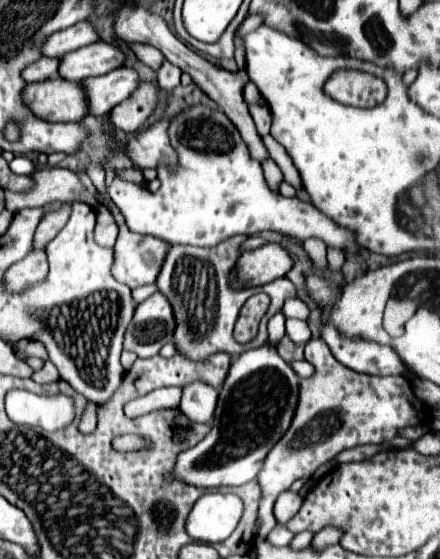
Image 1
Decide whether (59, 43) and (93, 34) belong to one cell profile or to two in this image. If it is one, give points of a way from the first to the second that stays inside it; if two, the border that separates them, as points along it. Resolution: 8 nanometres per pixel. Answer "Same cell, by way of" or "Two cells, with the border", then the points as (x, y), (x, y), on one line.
Same cell, by way of (76, 39)

